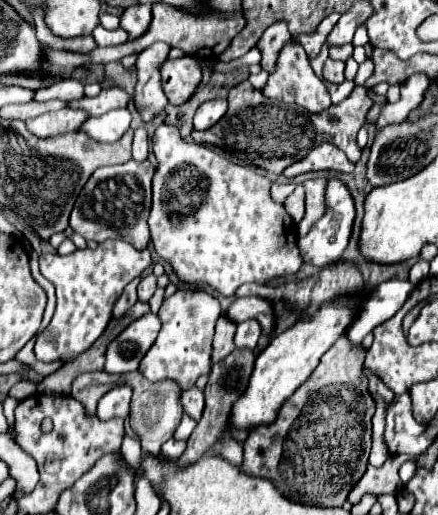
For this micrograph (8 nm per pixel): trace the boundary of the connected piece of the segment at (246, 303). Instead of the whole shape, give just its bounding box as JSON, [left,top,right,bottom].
[226,297,274,335]

